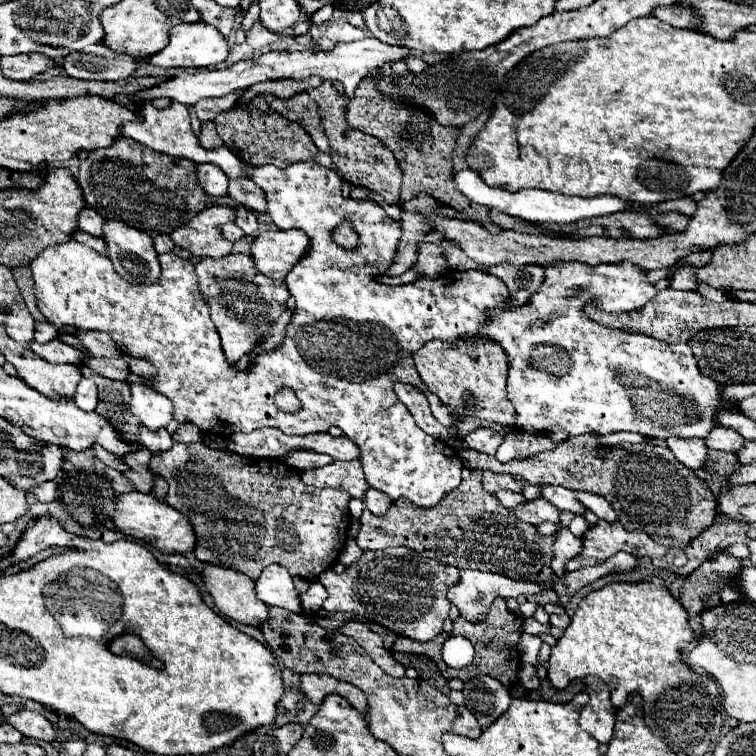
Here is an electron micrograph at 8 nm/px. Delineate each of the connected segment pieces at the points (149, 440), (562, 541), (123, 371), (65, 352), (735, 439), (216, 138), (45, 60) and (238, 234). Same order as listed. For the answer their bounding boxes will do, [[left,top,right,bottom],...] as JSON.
[[140,427,174,453],[552,527,582,577],[86,357,130,379],[30,339,90,365],[706,427,744,453],[200,121,224,149],[2,55,56,81],[222,223,246,241]]

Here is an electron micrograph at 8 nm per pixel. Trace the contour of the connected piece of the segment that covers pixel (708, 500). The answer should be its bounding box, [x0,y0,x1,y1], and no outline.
[460,433,716,547]

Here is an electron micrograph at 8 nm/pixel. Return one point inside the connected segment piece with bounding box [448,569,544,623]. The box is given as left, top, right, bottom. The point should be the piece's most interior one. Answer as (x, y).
(474, 594)

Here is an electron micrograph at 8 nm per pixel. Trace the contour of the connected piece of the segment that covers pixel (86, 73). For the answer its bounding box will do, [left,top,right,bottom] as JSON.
[62,45,146,81]

